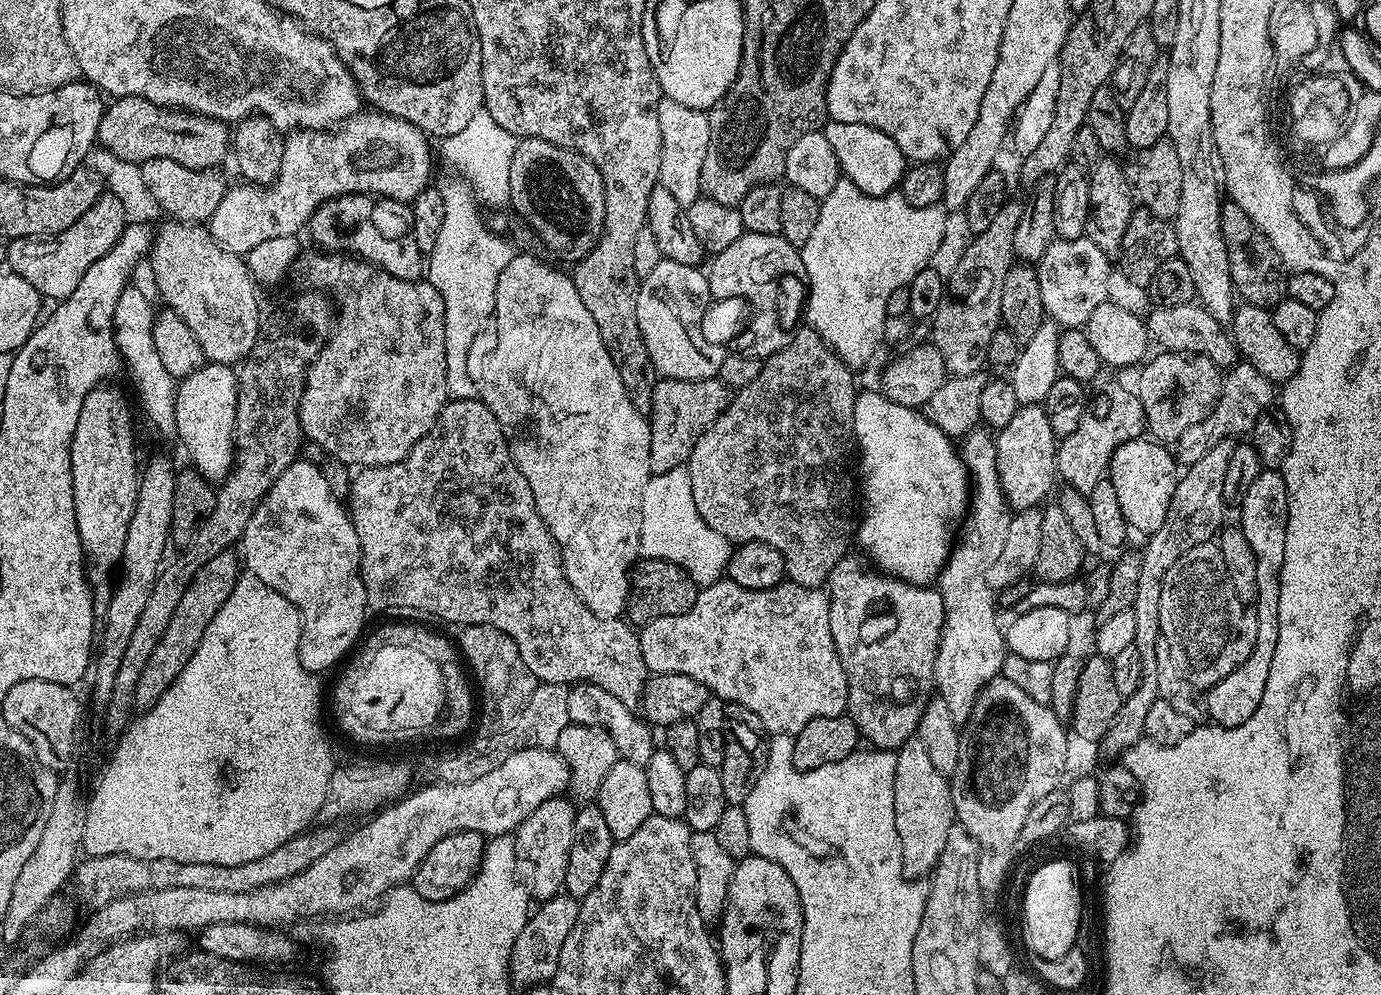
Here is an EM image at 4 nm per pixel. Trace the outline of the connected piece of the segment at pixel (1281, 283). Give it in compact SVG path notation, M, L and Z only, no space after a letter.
M1231 202L1221 203L1220 229L1230 262L1230 278L1235 295L1246 304L1269 310L1275 308L1288 295L1290 272L1285 268L1278 250L1274 250L1270 238L1266 238L1266 234L1262 234L1255 222L1244 215L1238 205Z

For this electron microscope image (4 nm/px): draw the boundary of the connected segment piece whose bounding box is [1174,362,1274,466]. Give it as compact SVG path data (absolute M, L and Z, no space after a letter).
M1237 362L1223 373L1222 383L1220 385L1220 397L1216 400L1216 405L1212 407L1212 412L1198 426L1190 426L1178 438L1174 445L1174 455L1181 465L1187 466L1198 462L1198 458L1203 458L1206 450L1210 446L1218 446L1218 442L1240 438L1243 434L1251 433L1254 422L1262 413L1269 411L1273 407L1272 396L1274 400L1274 386L1254 366L1246 362Z

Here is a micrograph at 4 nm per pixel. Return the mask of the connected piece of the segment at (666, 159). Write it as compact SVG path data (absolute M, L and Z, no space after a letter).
M662 98L656 107L658 110L658 126L662 130L662 158L660 159L659 187L670 190L671 196L688 209L699 200L702 193L702 162L706 162L706 150L710 146L710 122L707 111L690 106L682 106L682 102Z

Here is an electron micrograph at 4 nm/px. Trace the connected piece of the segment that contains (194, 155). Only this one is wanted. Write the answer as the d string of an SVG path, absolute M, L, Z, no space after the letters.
M122 96L104 109L98 144L101 149L139 166L150 159L174 159L186 167L212 170L217 167L215 164L223 162L224 155L229 155L230 128L219 120L195 116L193 112L160 108L154 102L146 102L146 98Z

